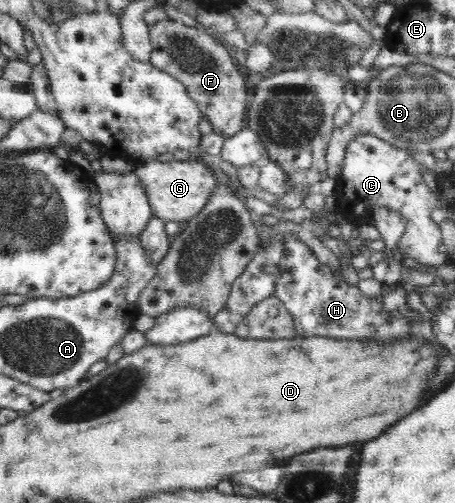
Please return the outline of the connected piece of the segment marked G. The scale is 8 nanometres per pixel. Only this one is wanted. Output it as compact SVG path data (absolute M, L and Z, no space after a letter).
M196 158L165 163L158 160L139 162L134 172L144 186L154 216L165 222L187 221L201 213L212 191L221 184L210 167Z

